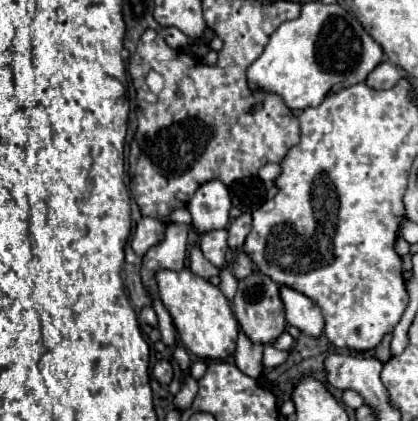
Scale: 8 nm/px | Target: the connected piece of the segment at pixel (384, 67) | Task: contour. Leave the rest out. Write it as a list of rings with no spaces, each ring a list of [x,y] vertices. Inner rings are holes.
[[[384,60],[384,62],[380,62],[380,64],[368,74],[366,84],[368,84],[370,88],[384,90],[384,88],[392,88],[392,86],[398,82],[398,78],[400,78],[400,70],[398,70],[392,62]]]

